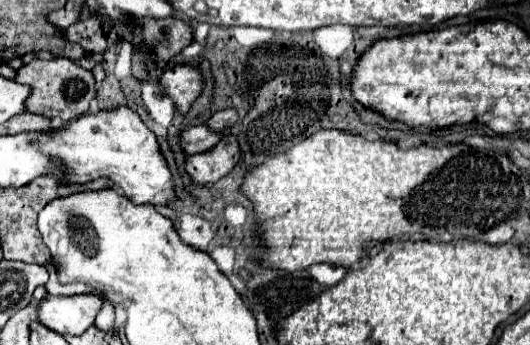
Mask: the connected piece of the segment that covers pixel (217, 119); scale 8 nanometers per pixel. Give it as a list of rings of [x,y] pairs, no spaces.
[[[225,108],[225,110],[221,110],[221,112],[215,112],[215,114],[209,118],[207,126],[209,126],[211,130],[215,130],[215,132],[223,132],[223,130],[229,130],[235,122],[237,122],[237,110]]]

